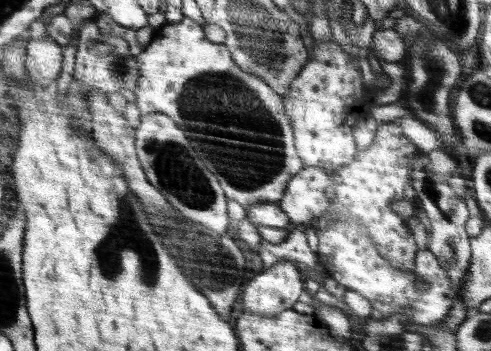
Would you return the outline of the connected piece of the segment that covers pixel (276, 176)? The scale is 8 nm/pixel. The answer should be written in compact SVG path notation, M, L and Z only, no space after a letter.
M184 17L180 23L167 23L155 30L156 33L154 37L152 37L150 44L136 57L138 72L140 72L140 80L134 95L136 95L136 105L139 107L141 115L147 116L150 114L163 113L172 118L172 120L176 122L176 125L179 125L180 128L183 129L183 132L188 135L191 145L202 158L204 165L215 174L226 197L231 198L232 201L237 201L242 207L248 209L250 205L263 204L264 202L267 204L274 204L277 203L278 200L283 199L290 185L290 181L293 177L302 172L305 167L294 147L294 132L292 131L290 118L288 118L286 112L284 112L283 98L278 95L278 93L272 91L262 78L258 78L248 73L246 70L240 69L240 66L236 65L234 59L231 58L231 53L227 50L228 45L211 43L208 41L203 27L192 21L192 19Z

